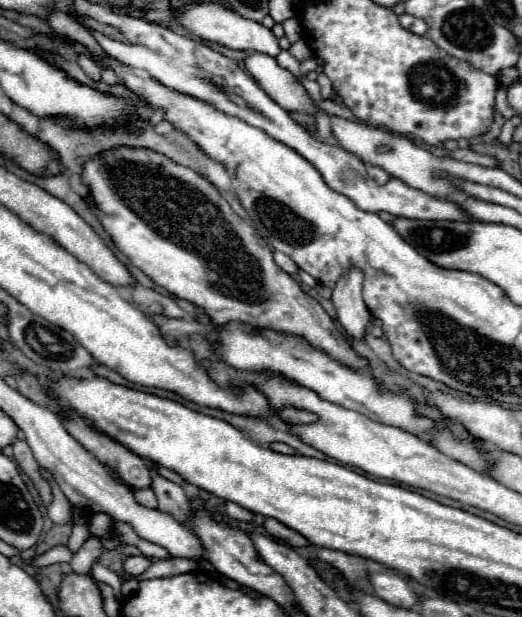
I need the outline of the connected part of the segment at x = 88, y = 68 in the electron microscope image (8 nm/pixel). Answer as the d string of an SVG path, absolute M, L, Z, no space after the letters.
M78 56L78 60L76 60L78 64L80 64L80 68L94 80L94 82L100 82L100 68L94 64L94 60L90 58L90 56Z

